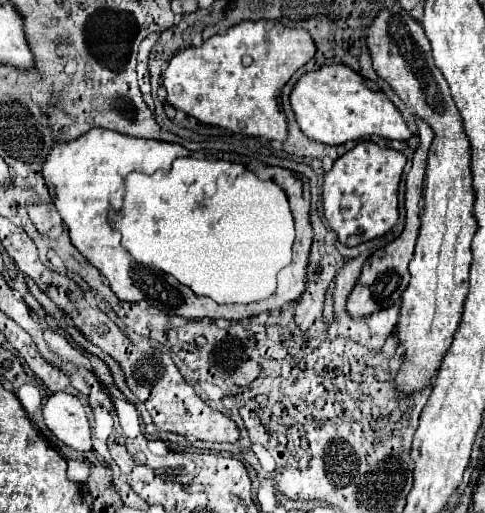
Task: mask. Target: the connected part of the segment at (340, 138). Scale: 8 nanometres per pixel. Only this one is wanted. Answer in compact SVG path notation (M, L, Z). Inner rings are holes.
M333 64L303 74L291 92L291 108L305 136L323 144L337 146L373 134L401 142L411 138L411 132L395 104L381 90L371 90L363 84L363 78L345 64Z

